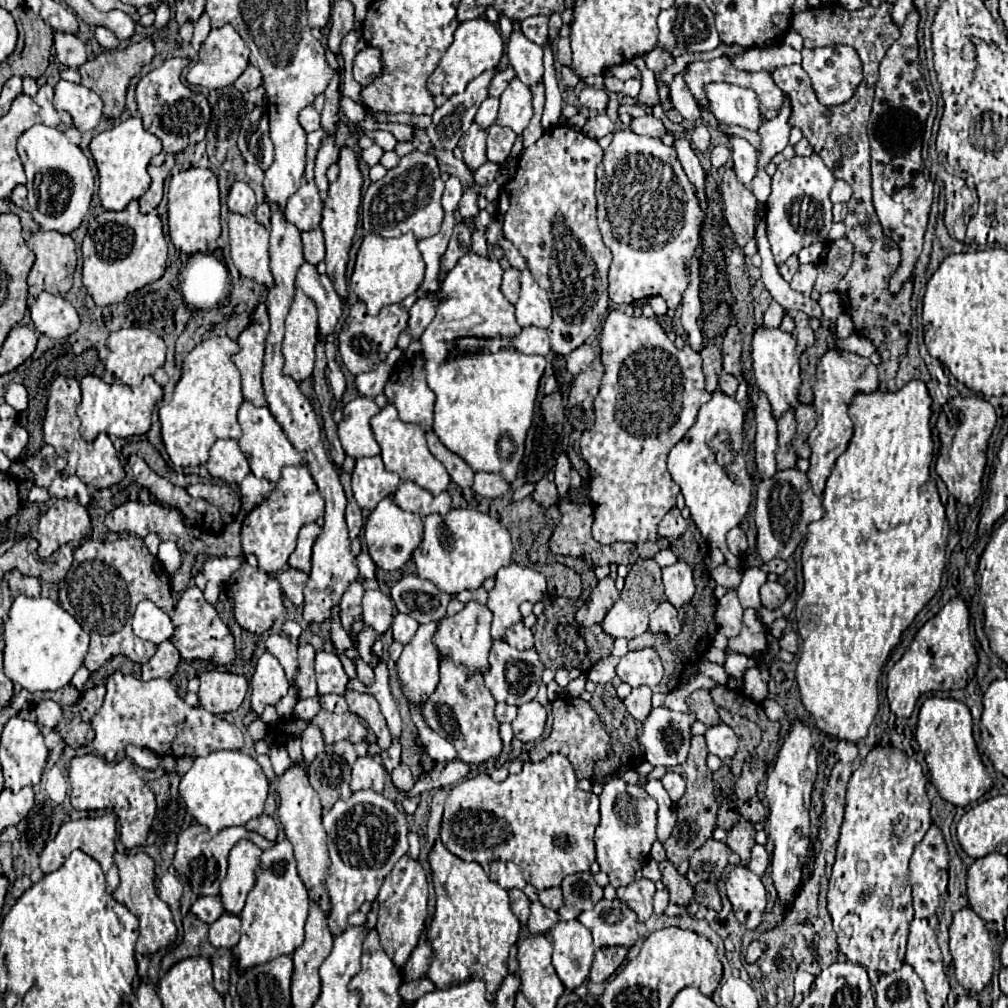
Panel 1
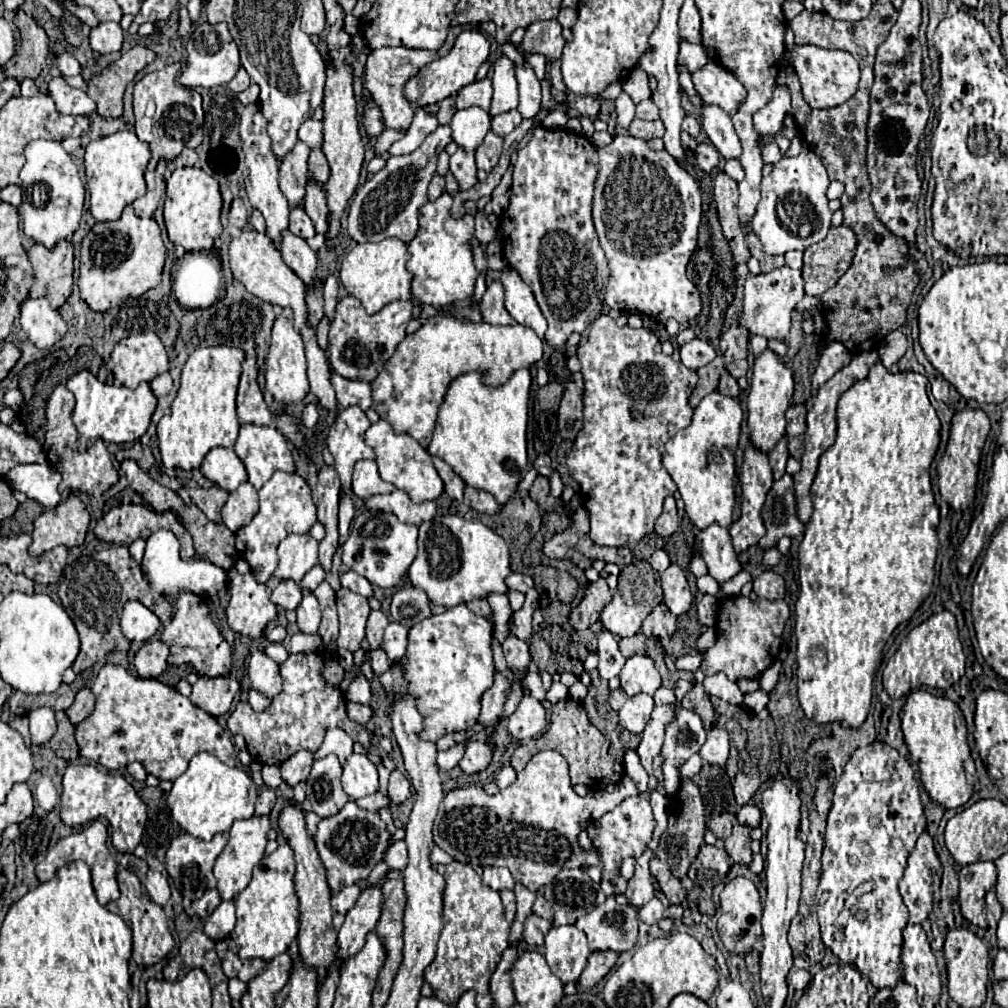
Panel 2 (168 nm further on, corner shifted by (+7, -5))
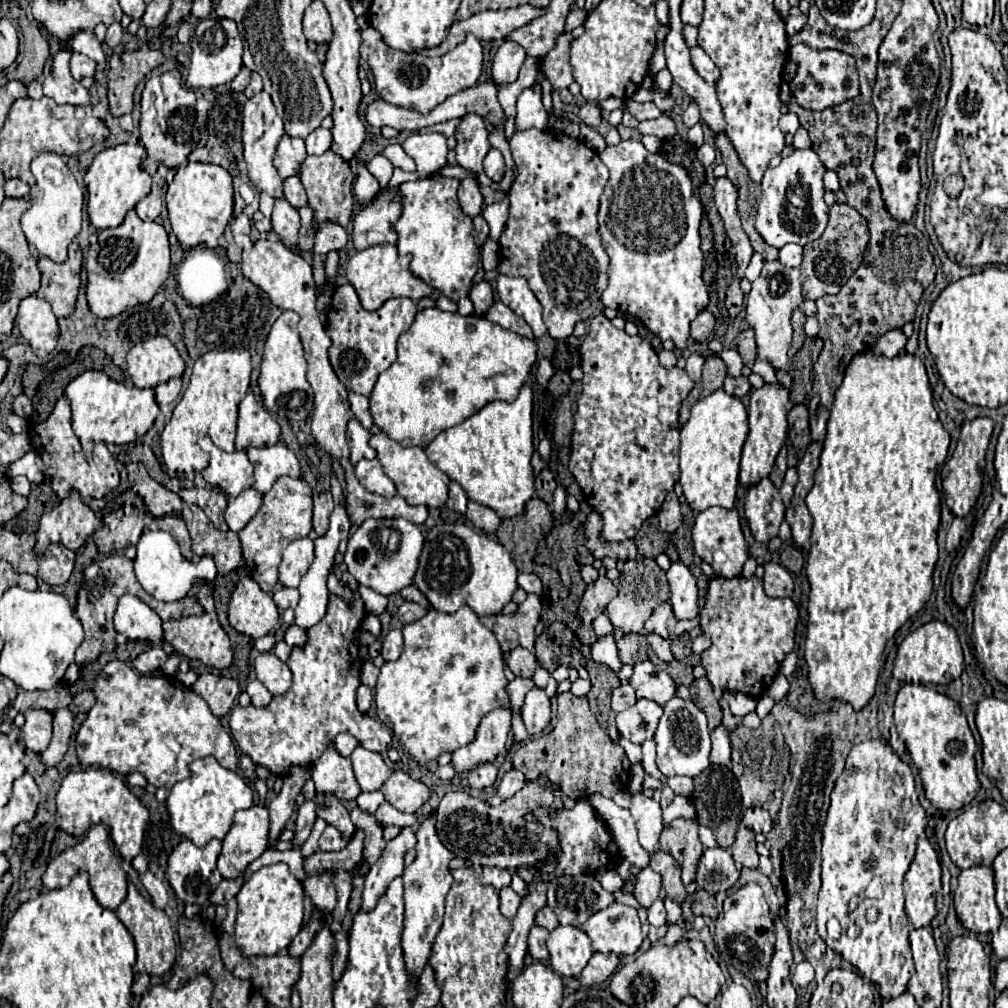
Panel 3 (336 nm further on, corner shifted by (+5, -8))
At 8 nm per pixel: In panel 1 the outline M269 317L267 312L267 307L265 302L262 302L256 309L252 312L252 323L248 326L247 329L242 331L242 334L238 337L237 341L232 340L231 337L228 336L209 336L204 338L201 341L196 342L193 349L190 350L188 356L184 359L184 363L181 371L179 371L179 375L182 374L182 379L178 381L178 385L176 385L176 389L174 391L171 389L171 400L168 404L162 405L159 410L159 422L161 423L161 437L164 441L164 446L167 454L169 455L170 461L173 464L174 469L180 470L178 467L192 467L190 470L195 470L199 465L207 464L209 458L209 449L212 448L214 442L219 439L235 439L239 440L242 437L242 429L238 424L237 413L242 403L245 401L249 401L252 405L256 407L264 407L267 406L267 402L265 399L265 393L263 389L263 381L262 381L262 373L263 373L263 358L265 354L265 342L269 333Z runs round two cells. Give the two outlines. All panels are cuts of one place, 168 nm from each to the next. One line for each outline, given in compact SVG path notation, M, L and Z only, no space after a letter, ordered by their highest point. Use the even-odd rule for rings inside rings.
M265 302L252 312L252 323L242 331L237 342L240 351L232 361L241 373L241 389L245 401L256 407L267 406L262 373L265 342L269 333L269 317Z
M209 336L196 342L193 349L184 359L179 375L182 379L178 381L176 389L171 389L171 400L162 405L159 410L159 422L161 423L161 437L174 469L178 467L192 467L195 470L199 465L207 464L209 449L219 439L235 439L242 437L242 429L238 424L237 413L244 397L241 389L241 373L232 361L232 356L240 351L237 341L228 336Z

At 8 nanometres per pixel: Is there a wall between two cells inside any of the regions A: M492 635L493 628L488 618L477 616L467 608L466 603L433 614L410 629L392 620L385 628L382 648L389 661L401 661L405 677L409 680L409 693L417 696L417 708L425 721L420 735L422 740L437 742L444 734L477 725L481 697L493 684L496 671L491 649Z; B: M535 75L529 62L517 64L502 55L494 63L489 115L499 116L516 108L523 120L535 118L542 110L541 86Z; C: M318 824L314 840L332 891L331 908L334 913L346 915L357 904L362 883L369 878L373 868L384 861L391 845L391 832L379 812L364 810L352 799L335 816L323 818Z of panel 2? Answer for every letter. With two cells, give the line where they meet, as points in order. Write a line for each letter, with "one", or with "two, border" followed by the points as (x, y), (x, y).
A: two, border (409, 629), (407, 644), (401, 660)
B: two, border (514, 63), (513, 71), (518, 93), (517, 108)
C: two, border (360, 886), (358, 884), (349, 885), (342, 890), (332, 893)

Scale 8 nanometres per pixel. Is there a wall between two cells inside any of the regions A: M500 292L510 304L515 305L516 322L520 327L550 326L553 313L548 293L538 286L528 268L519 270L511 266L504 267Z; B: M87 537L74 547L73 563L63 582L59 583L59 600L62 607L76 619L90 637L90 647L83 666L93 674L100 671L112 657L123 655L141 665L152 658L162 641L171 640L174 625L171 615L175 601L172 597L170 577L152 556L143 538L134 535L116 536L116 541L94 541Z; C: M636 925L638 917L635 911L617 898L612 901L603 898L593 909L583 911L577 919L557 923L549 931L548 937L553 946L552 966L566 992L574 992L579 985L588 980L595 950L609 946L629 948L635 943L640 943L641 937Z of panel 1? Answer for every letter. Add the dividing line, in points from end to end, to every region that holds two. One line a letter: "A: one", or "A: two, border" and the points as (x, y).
A: two, border (519, 270), (519, 290), (515, 304)
B: two, border (170, 615), (150, 599), (143, 599), (133, 611), (132, 630), (156, 646)
C: two, border (576, 920), (579, 920), (589, 930), (592, 946), (595, 949)

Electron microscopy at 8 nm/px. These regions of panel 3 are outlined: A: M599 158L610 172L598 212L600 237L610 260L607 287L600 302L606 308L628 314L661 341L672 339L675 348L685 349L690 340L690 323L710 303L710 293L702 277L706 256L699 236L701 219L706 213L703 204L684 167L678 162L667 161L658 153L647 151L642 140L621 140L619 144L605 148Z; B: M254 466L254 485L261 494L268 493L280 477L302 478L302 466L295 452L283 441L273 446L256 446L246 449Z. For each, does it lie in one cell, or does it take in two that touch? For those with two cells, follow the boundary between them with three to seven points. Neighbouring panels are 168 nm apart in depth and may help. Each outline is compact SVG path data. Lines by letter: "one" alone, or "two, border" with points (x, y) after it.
A: one
B: one

